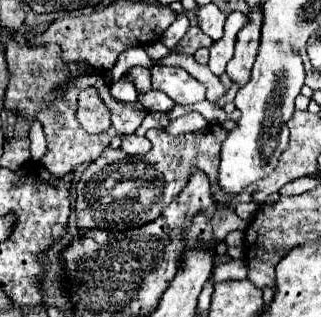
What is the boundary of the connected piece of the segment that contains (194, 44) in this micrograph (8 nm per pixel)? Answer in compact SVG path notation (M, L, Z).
M199 26L189 28L187 36L191 36L191 54L193 54L197 48L201 48L201 46L211 46L211 44L213 44L213 40L211 40Z

